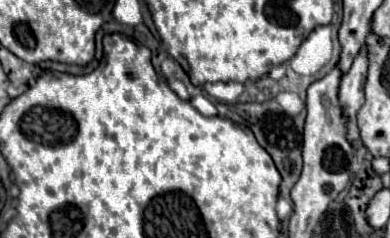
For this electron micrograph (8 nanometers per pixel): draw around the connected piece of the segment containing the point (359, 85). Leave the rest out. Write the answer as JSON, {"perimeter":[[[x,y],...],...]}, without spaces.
{"perimeter":[[[367,46],[357,54],[351,70],[343,76],[341,86],[339,86],[339,102],[343,106],[343,112],[349,120],[349,140],[355,142],[359,138],[357,130],[357,110],[363,106],[365,96],[363,96],[363,82],[367,82]]]}

